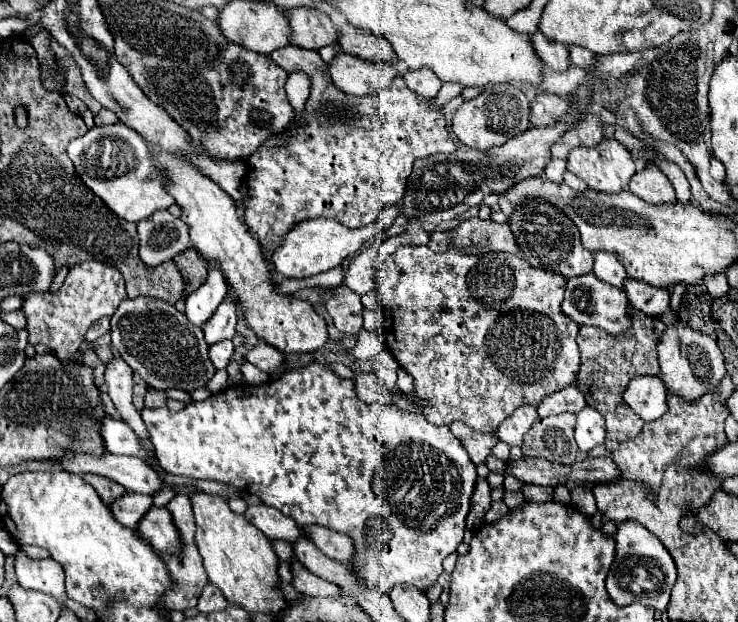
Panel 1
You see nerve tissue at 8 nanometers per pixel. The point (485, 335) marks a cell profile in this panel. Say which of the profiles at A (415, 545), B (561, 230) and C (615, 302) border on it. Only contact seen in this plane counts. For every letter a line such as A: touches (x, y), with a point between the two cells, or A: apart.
A: touches (431, 422)
B: touches (542, 267)
C: touches (563, 309)

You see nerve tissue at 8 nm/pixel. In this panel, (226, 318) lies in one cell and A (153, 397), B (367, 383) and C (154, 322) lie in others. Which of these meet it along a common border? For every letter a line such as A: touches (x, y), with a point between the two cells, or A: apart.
A: apart
B: apart
C: touches (204, 338)

